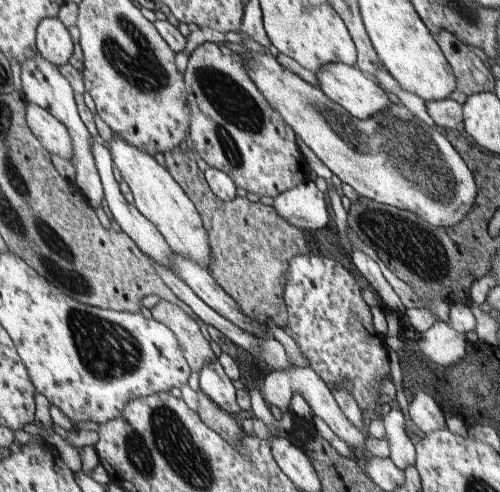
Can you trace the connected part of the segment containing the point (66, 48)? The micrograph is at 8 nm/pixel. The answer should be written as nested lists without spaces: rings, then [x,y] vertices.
[[[46,18],[37,27],[37,51],[57,68],[72,57],[72,39],[58,19]]]

